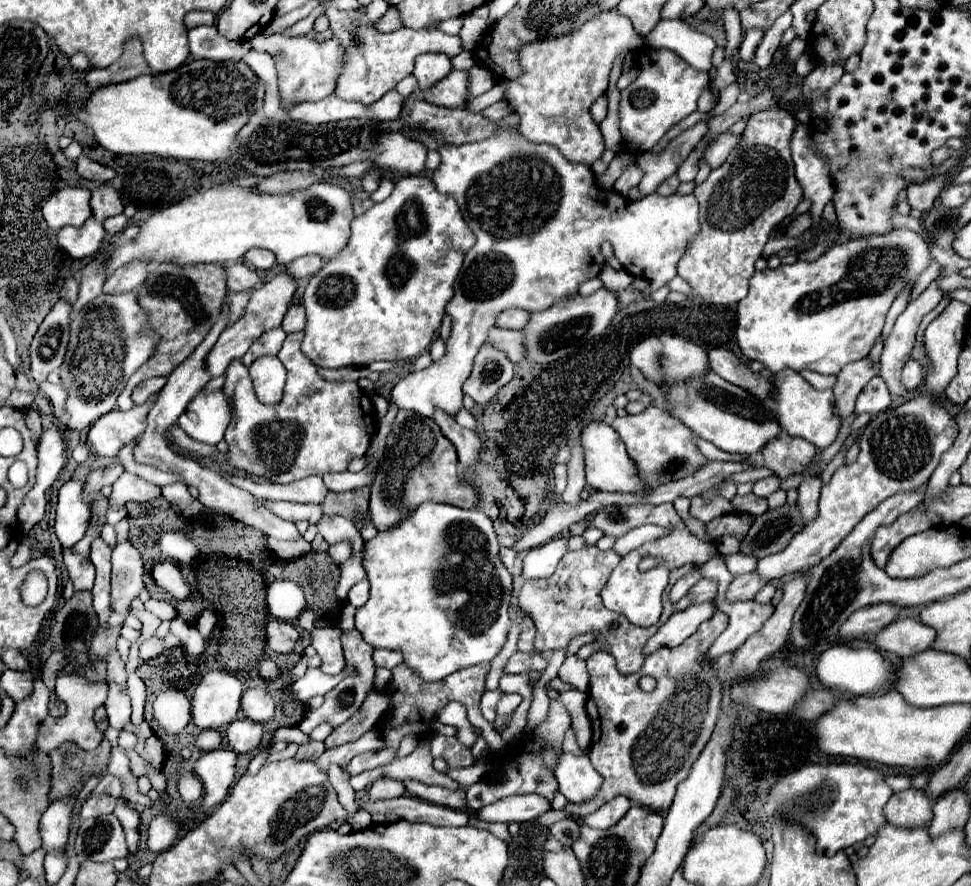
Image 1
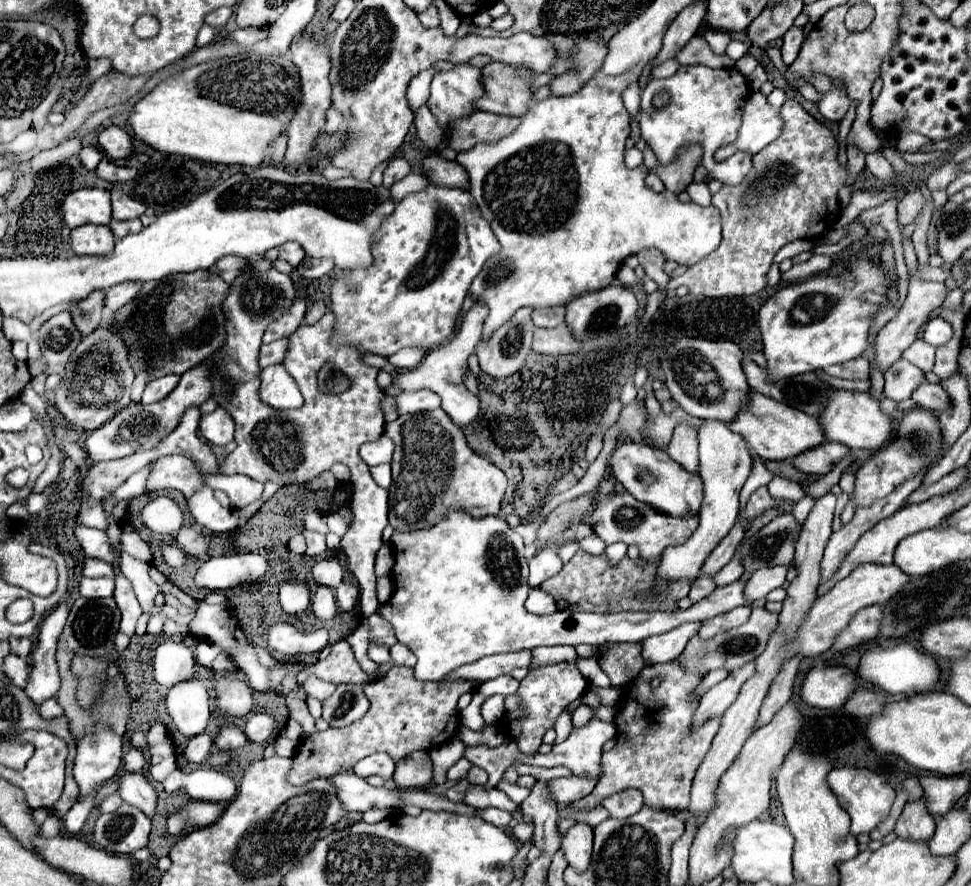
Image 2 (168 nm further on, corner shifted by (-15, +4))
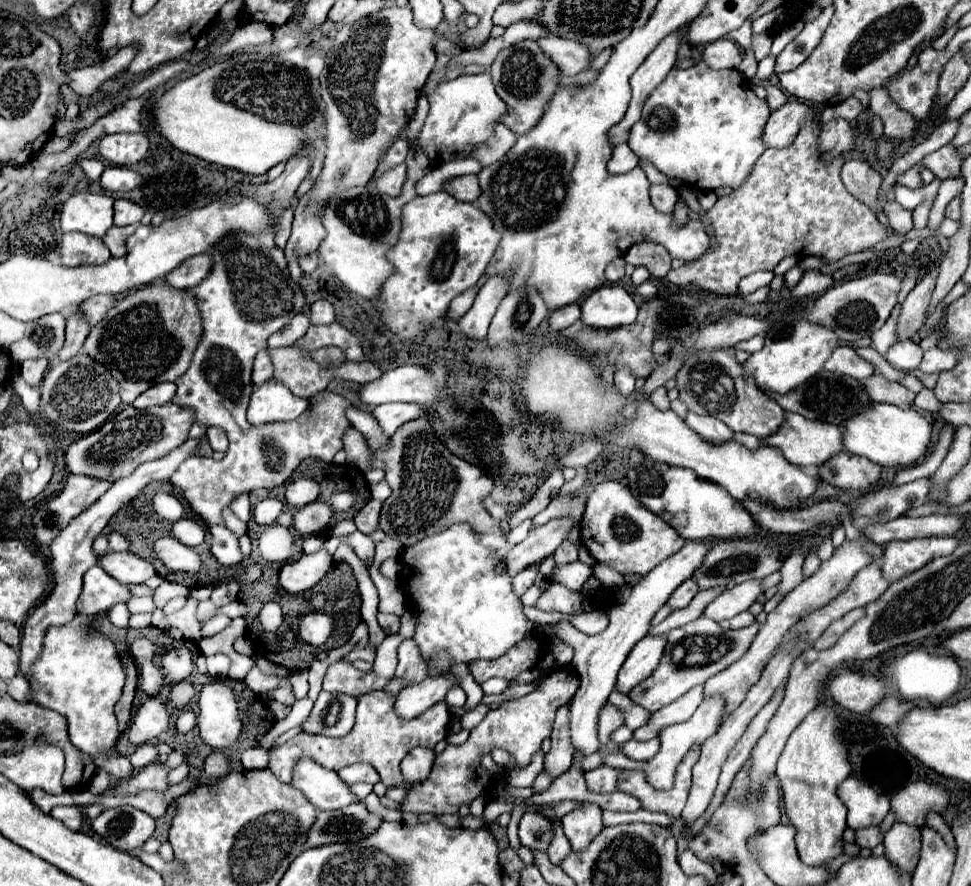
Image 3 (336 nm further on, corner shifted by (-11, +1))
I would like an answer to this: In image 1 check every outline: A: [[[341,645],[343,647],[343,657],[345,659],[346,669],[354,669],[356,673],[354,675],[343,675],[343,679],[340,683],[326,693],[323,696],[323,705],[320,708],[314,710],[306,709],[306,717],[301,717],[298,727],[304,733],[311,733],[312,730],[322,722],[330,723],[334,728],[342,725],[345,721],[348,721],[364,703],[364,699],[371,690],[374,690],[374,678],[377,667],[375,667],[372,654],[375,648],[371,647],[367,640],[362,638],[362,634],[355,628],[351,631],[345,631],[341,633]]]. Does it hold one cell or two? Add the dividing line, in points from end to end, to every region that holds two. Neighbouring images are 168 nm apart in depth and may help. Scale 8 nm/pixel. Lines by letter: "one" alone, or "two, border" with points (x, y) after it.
A: one

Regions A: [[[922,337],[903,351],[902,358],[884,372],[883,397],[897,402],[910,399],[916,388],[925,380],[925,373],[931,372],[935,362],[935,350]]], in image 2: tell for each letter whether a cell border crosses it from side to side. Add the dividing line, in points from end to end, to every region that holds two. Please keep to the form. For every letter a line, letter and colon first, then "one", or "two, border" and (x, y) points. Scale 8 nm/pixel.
A: two, border (902, 358), (912, 362), (925, 372)

